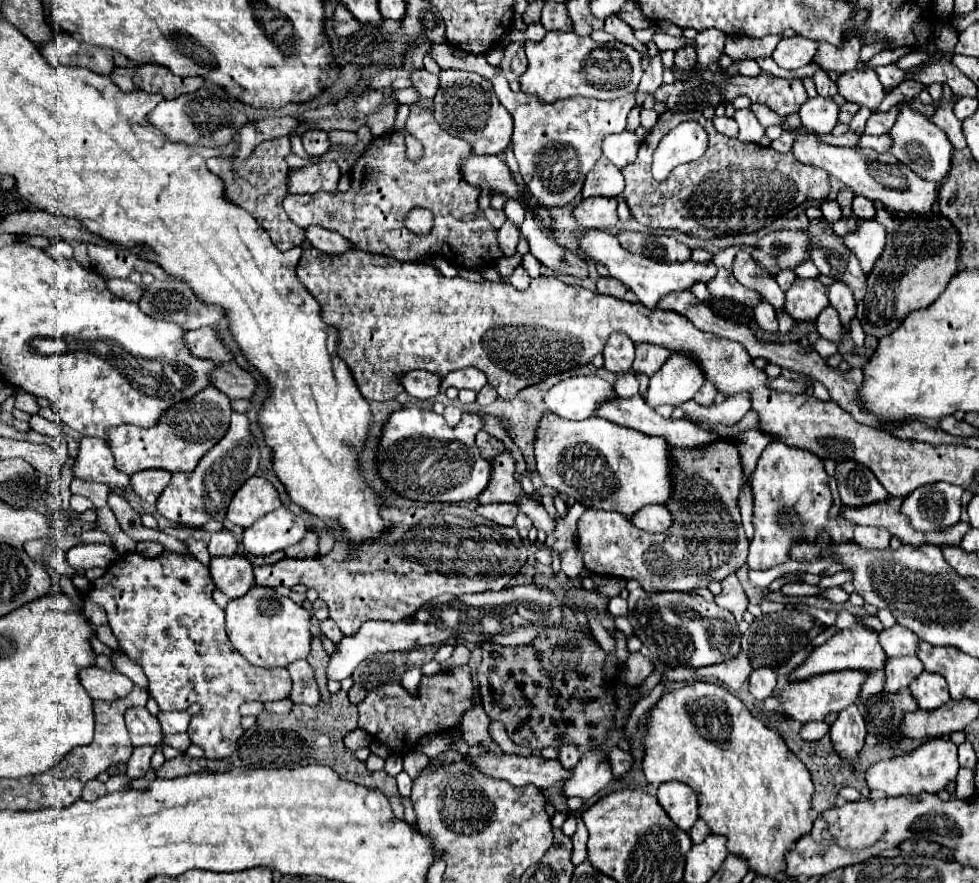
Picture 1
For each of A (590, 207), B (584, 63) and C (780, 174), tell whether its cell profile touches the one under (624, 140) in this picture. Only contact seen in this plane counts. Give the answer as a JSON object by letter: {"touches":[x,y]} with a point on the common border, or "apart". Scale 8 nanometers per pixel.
{"A":"apart","B":"apart","C":{"touches":[635,157]}}

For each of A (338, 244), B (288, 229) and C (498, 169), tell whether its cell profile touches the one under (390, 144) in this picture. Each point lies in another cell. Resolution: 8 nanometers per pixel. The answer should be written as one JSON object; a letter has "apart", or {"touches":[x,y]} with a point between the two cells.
{"A":{"touches":[331,230]},"B":{"touches":[288,216]},"C":{"touches":[465,178]}}

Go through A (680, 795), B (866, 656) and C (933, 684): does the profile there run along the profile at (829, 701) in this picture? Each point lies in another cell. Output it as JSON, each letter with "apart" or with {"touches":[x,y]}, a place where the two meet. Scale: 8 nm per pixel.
{"A":"apart","B":{"touches":[830,671]},"C":"apart"}

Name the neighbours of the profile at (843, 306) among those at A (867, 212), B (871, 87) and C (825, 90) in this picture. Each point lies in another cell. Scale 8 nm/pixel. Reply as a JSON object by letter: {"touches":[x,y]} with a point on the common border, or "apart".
{"A":"apart","B":"apart","C":"apart"}

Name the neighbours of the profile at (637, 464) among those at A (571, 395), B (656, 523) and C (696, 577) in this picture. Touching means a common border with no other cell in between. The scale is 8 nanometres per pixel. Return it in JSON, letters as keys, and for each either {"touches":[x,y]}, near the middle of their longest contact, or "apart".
{"A":{"touches":[566,418]},"B":{"touches":[644,507]},"C":{"touches":[608,510]}}

